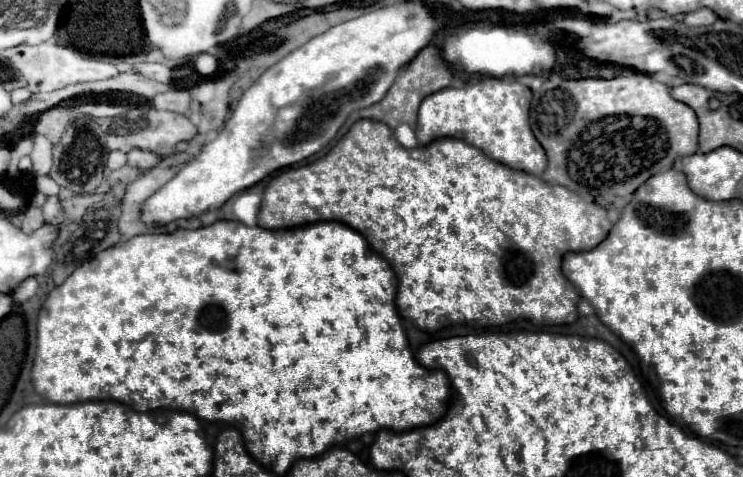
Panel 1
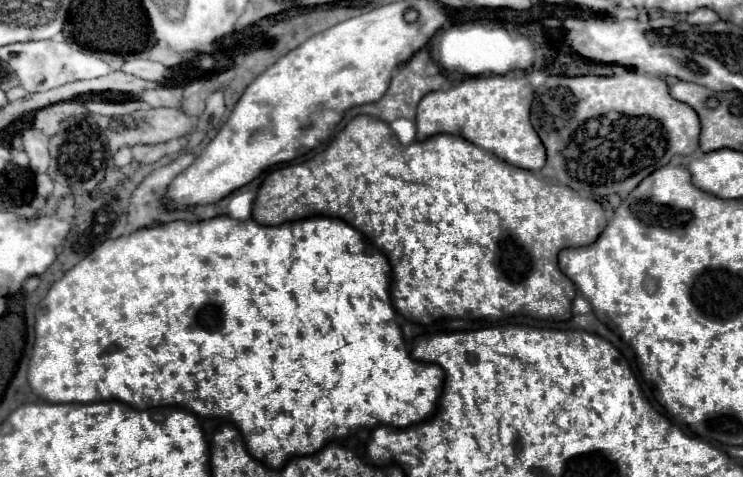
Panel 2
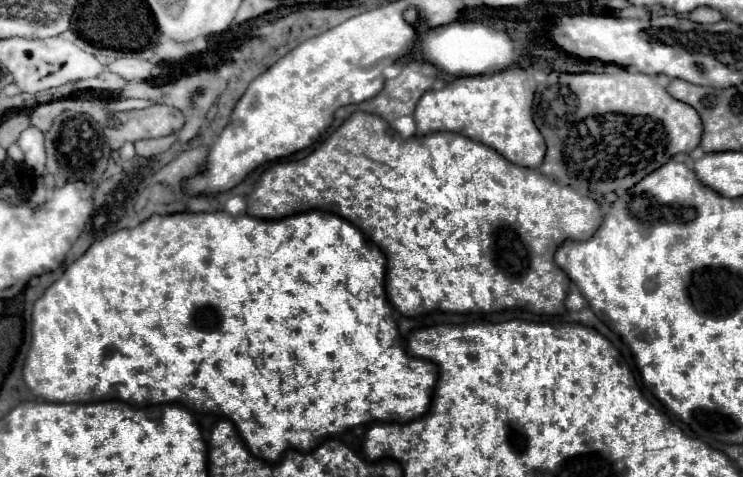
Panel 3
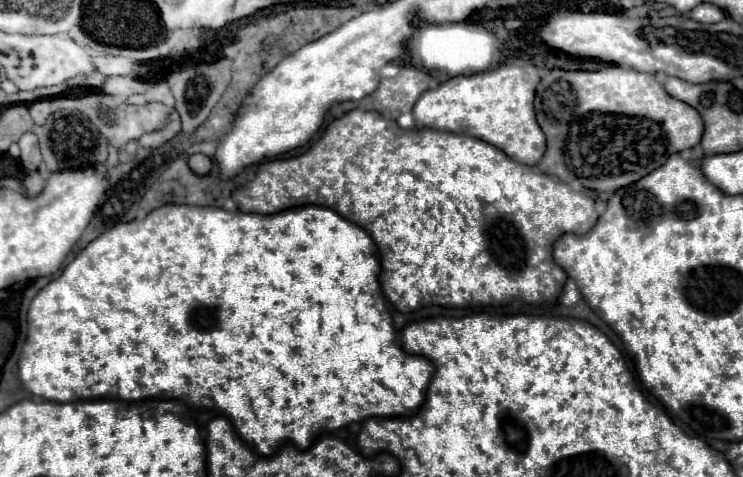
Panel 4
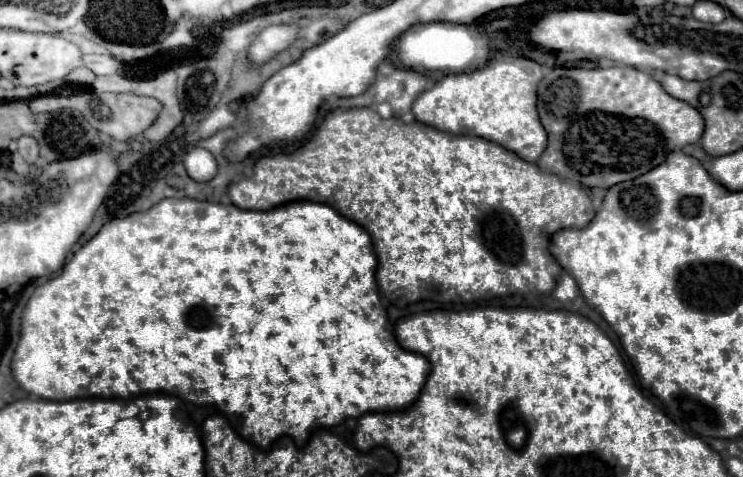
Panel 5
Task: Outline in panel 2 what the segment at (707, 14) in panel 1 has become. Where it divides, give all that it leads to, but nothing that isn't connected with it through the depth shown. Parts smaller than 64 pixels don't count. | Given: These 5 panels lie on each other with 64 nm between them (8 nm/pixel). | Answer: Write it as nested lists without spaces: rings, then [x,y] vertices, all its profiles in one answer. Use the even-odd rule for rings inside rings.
[[[698,8],[696,12],[690,12],[686,16],[686,20],[690,24],[714,24],[714,22],[720,20],[720,16],[714,10],[710,10],[710,8]]]

